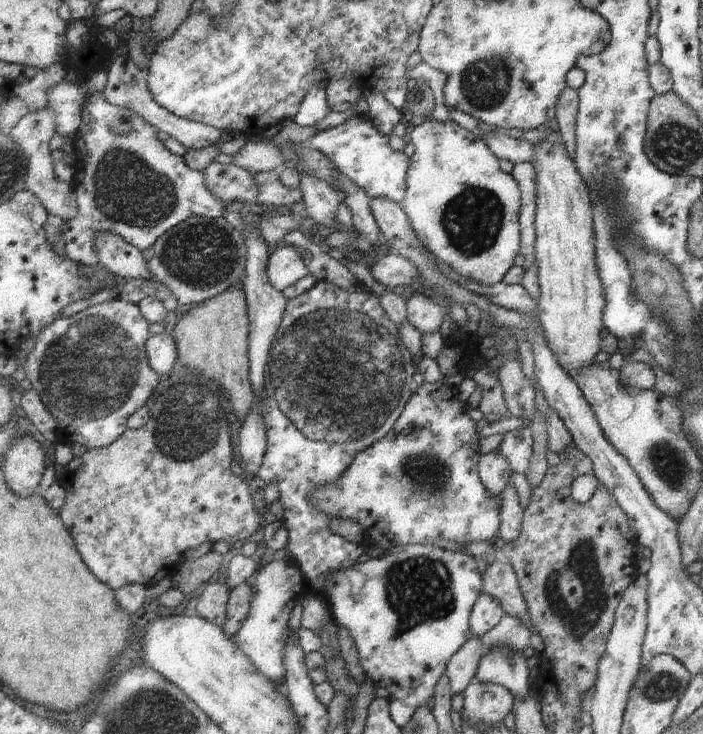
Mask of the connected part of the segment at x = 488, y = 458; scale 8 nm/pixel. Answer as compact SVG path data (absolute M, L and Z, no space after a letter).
M500 447L490 453L481 454L480 476L483 484L490 493L503 494L504 490L511 484L513 470L510 461L501 452Z

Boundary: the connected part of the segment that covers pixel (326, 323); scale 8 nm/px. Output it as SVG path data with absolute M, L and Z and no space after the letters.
M317 280L313 287L303 294L289 299L287 303L284 317L280 326L280 332L277 334L276 339L272 342L270 350L269 365L267 366L267 373L265 379L265 396L266 401L259 403L260 413L264 419L266 426L266 437L268 440L267 450L260 468L254 471L257 476L265 482L265 484L276 484L280 490L280 498L284 504L284 520L283 525L289 534L287 540L287 548L291 553L291 559L295 564L302 569L302 573L306 577L306 582L309 588L315 593L322 593L326 585L326 578L339 569L346 569L353 567L359 556L363 554L363 548L358 543L350 543L333 534L329 530L329 515L320 511L311 502L309 496L311 491L317 491L319 487L331 483L337 483L339 479L345 475L349 470L349 466L354 462L354 458L369 448L372 444L377 443L382 438L385 438L394 428L395 423L398 422L400 416L406 408L406 404L410 402L410 398L419 390L419 363L415 364L415 356L412 356L410 348L403 342L402 328L400 324L392 321L386 310L383 308L380 298L375 293L367 291L349 291L333 284L332 282Z

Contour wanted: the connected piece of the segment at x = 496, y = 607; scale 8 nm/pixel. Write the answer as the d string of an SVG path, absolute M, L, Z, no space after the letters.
M482 594L477 603L475 603L470 623L475 636L480 638L491 632L505 615L505 609L501 601L488 594Z

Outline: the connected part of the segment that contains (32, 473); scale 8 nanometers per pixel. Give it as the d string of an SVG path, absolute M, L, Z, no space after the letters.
M31 434L18 437L7 451L3 466L6 481L20 497L41 492L45 466L45 450Z

